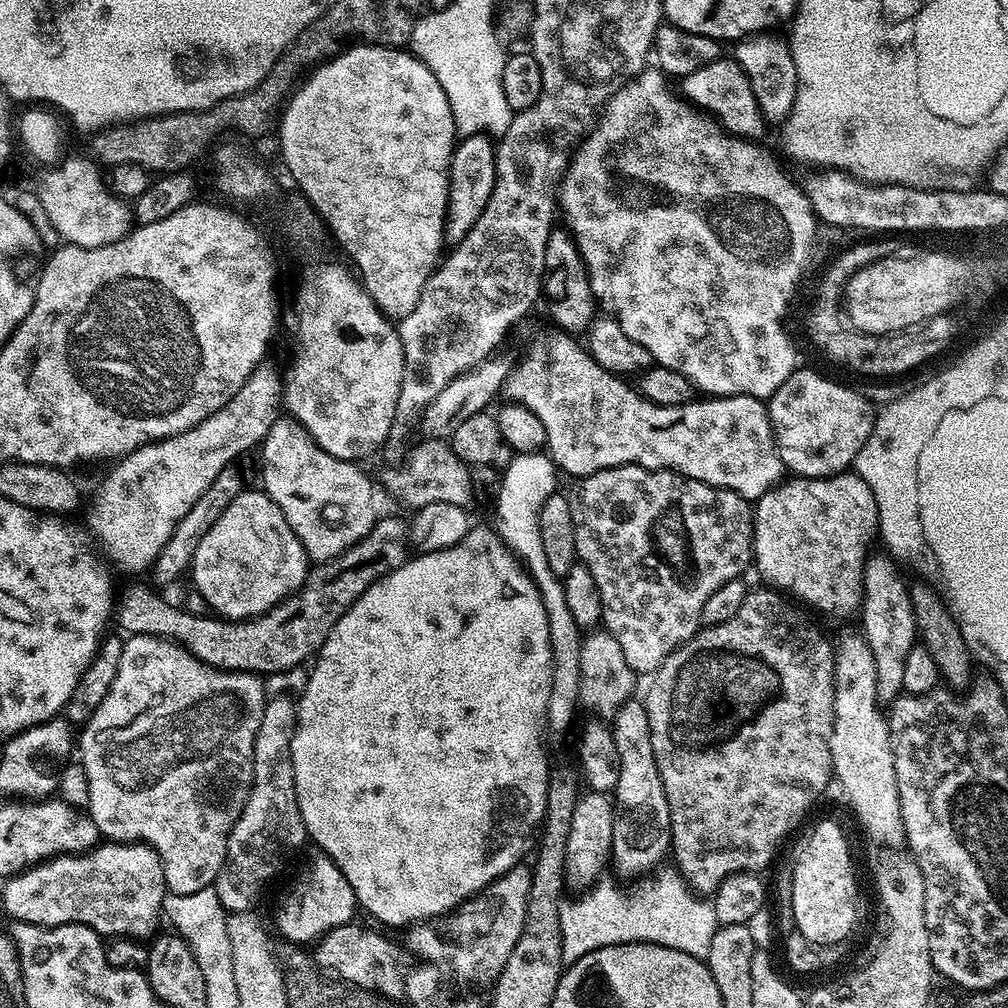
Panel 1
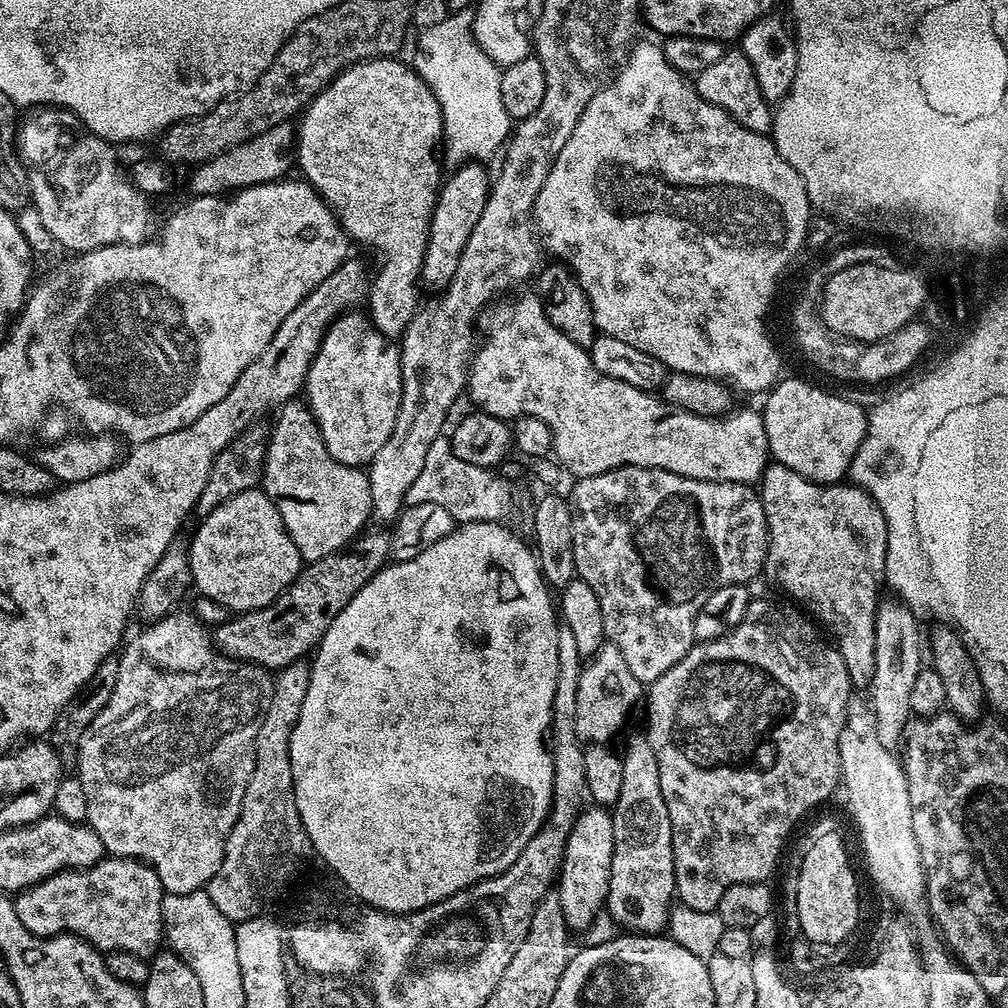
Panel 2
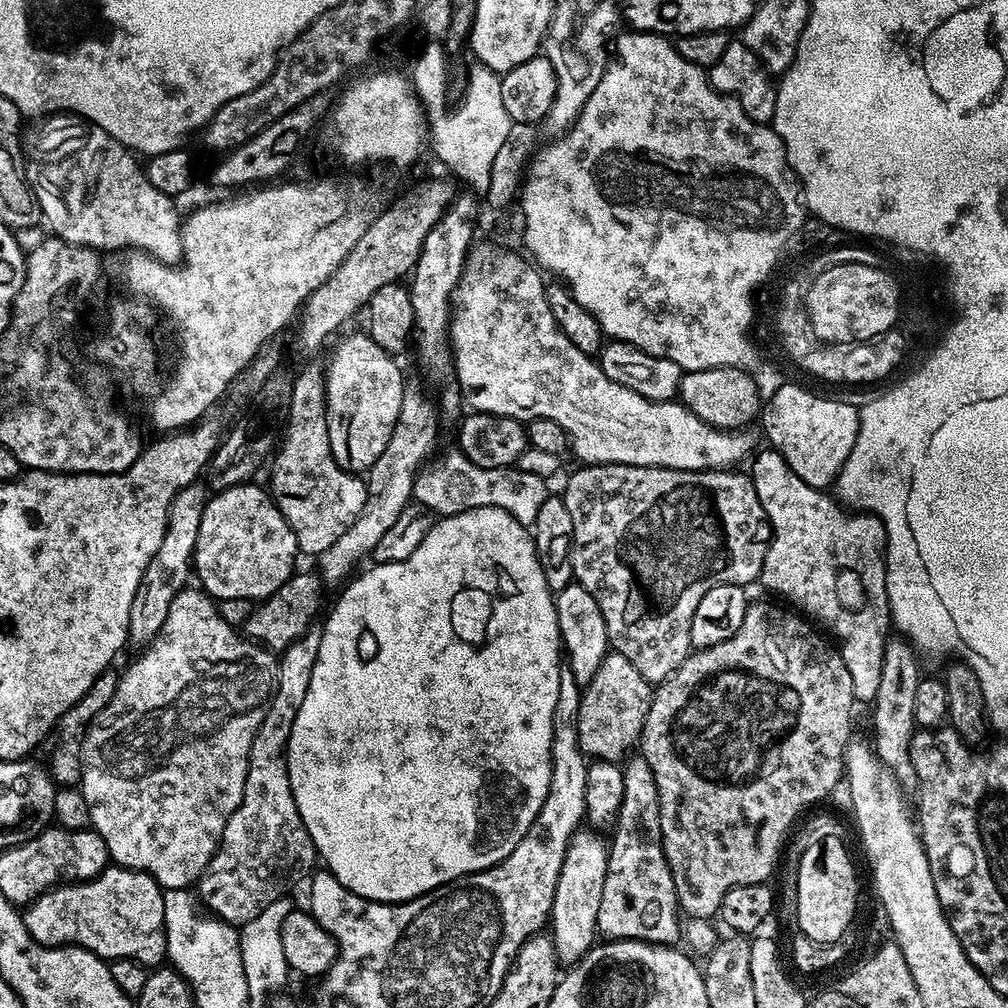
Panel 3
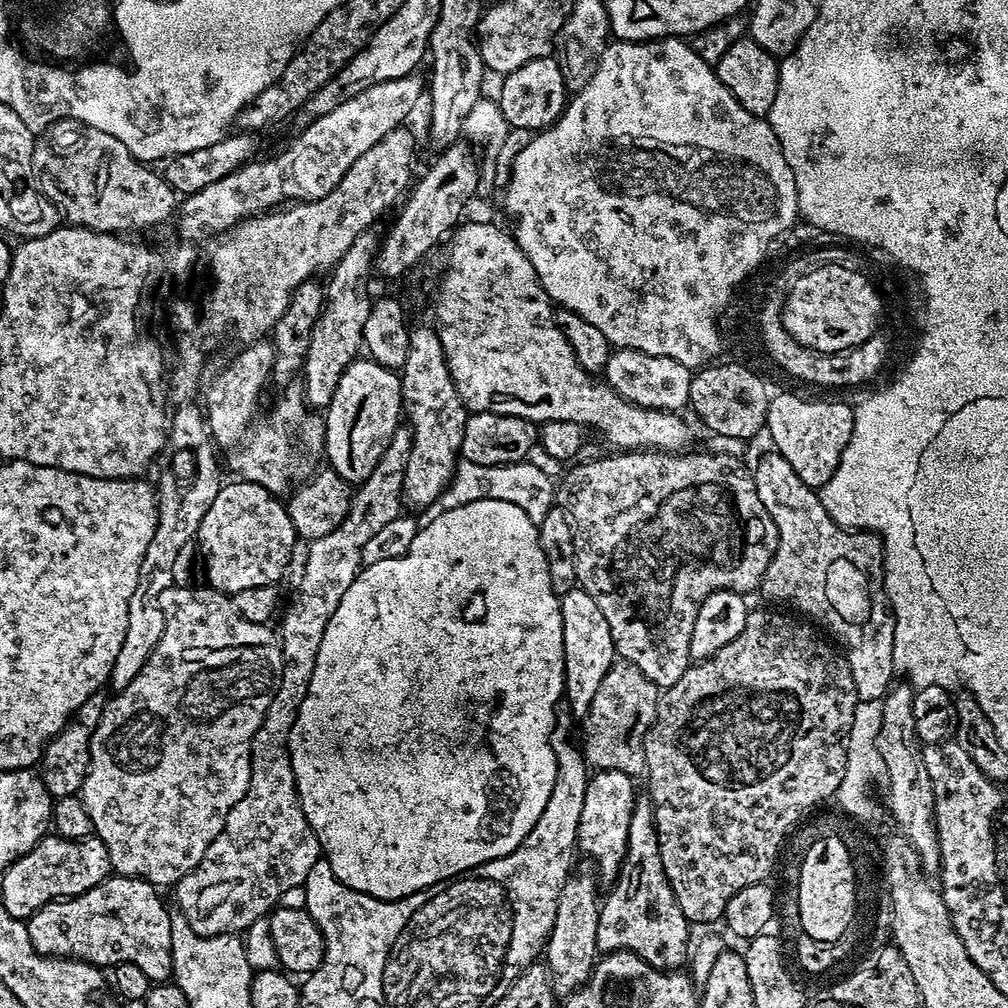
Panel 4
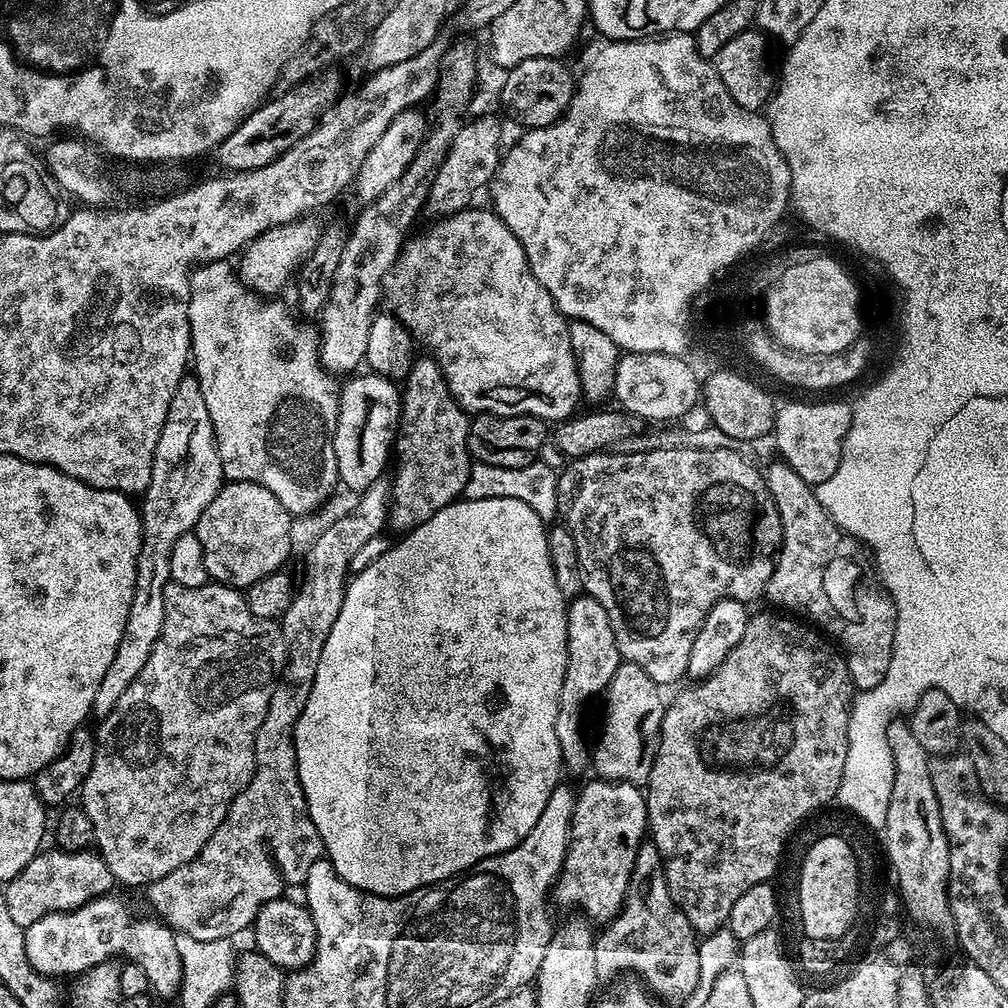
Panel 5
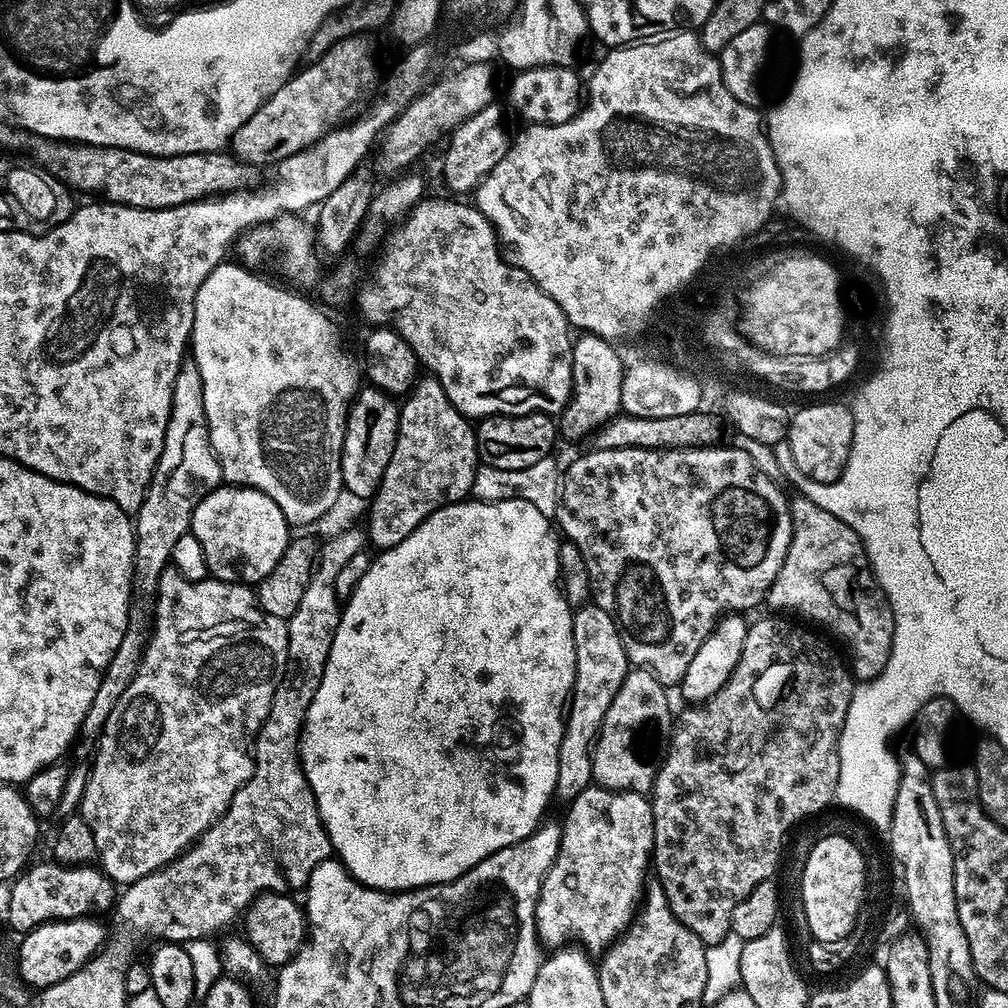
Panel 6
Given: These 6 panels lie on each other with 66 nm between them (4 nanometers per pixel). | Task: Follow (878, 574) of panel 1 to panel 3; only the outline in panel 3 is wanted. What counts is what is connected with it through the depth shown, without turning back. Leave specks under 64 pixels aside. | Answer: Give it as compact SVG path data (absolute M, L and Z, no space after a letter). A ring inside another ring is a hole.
M889 639L882 658L882 679L878 685L878 694L871 705L872 728L876 731L874 751L905 790L916 788L916 771L914 762L910 758L910 744L918 731L914 718L914 694L918 694L918 686L922 679L916 659L918 659L917 653L907 640Z

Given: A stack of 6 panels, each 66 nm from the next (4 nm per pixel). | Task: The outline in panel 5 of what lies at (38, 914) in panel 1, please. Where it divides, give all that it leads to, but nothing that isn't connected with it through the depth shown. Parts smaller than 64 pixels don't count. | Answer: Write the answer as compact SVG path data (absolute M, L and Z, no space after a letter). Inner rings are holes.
M117 894L95 896L90 902L69 912L48 912L38 922L24 929L26 958L40 976L61 978L79 977L88 969L107 964L116 956L130 964L142 966L146 970L148 987L164 1000L175 1001L182 986L182 963L178 956L177 933L163 920L135 916L128 904Z

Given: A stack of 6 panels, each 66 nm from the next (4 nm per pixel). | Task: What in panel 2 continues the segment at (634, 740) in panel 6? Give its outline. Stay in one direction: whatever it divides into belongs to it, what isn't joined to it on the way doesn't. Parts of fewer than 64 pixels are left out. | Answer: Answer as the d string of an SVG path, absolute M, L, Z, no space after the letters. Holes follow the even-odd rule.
M610 642L604 643L590 659L581 667L578 678L578 711L574 714L576 731L584 742L608 744L624 728L628 715L642 700L642 686L634 674L630 674L630 666L626 666L626 658L622 658L622 650Z

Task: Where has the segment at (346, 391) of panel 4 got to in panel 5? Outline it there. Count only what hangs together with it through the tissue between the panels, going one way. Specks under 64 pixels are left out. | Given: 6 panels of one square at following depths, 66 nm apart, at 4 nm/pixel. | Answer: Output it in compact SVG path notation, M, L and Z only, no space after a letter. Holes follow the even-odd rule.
M356 374L347 381L348 385L339 389L340 409L338 410L338 422L334 430L334 458L338 466L338 480L344 484L353 494L365 492L367 488L385 475L384 467L389 467L390 457L394 452L394 445L400 427L400 402L402 392L393 381L385 376Z

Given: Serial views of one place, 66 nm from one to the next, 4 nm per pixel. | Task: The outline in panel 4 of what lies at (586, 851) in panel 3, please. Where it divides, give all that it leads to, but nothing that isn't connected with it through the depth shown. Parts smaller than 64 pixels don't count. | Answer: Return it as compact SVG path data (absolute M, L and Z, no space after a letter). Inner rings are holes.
M569 875L564 882L564 888L560 891L558 914L554 918L554 926L548 936L546 945L546 957L548 956L546 967L552 977L552 990L560 998L571 996L581 984L588 981L588 976L592 973L592 969L595 968L598 959L596 931L598 930L598 918L600 917L600 904L598 903L598 896L596 900L597 881L591 875L589 875L590 877L576 875Z

